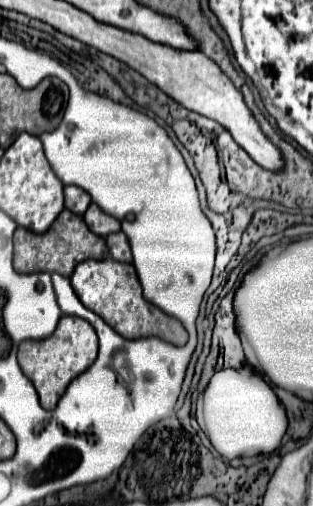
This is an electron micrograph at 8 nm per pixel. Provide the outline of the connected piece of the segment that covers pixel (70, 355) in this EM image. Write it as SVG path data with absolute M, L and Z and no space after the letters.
M64 315L58 321L56 331L46 337L46 339L30 339L30 341L22 341L18 347L18 363L24 371L24 375L34 383L38 395L40 395L40 405L44 409L54 409L58 399L62 397L62 393L66 391L68 383L84 373L96 359L98 353L98 339L96 339L96 331L94 327L80 319L80 317L70 317Z

